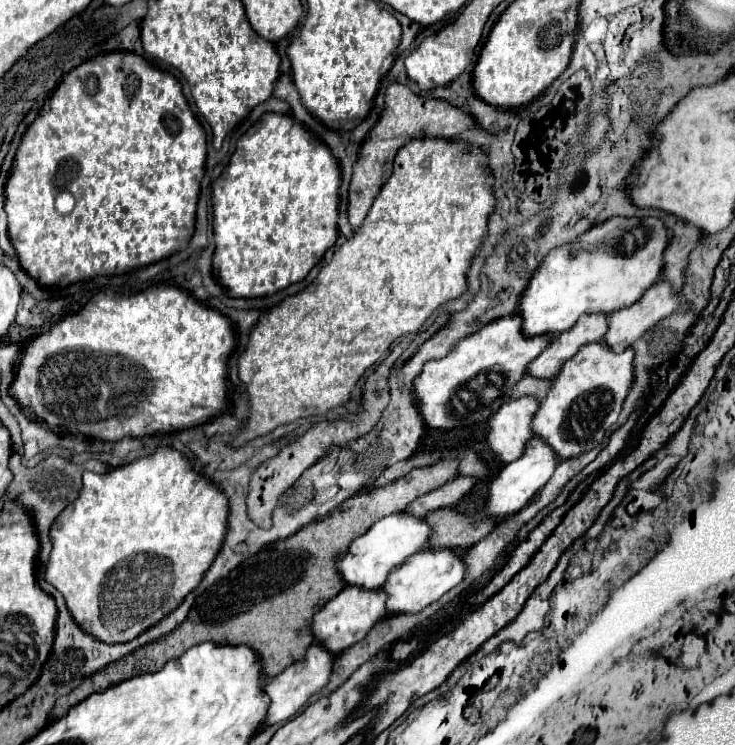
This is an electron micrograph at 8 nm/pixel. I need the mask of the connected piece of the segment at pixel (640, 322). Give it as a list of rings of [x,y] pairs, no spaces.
[[[659,281],[655,283],[653,287],[649,287],[649,291],[645,291],[645,295],[633,303],[631,307],[623,307],[621,311],[613,311],[613,315],[609,315],[609,331],[605,333],[603,337],[603,343],[607,347],[611,347],[613,351],[621,353],[625,351],[627,347],[631,347],[645,331],[649,331],[653,325],[657,325],[661,319],[665,319],[667,315],[671,315],[673,311],[685,311],[689,309],[691,305],[683,303],[679,299],[679,295],[669,287],[667,281]]]

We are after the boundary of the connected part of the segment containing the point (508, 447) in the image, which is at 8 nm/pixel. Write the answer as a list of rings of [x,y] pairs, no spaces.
[[[533,397],[505,401],[489,419],[487,443],[499,463],[509,463],[525,451],[525,443],[533,437],[531,419],[539,403]]]

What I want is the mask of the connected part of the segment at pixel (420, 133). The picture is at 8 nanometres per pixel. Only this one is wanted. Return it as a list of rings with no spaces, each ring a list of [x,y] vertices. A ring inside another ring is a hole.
[[[391,83],[385,91],[385,109],[379,119],[379,123],[371,129],[367,135],[359,159],[353,165],[353,177],[349,183],[349,195],[347,195],[347,219],[353,229],[359,229],[369,207],[373,205],[377,193],[381,191],[383,183],[391,175],[393,159],[397,151],[409,143],[411,139],[425,139],[425,137],[437,137],[437,139],[453,139],[465,129],[473,129],[475,121],[469,113],[463,109],[457,109],[445,101],[433,99],[433,97],[419,97],[415,95],[407,85]]]

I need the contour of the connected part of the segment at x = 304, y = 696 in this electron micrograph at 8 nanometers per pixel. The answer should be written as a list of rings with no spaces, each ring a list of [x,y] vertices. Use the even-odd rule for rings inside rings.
[[[313,643],[305,657],[301,661],[295,661],[293,665],[289,665],[283,673],[279,673],[277,677],[273,677],[265,687],[263,691],[269,695],[271,703],[269,703],[269,711],[265,715],[265,721],[263,725],[273,725],[273,723],[283,723],[287,719],[291,719],[307,701],[309,697],[319,691],[321,687],[325,687],[325,683],[329,681],[329,673],[331,673],[331,665],[333,665],[333,655],[323,649],[321,645],[317,647],[317,643]]]

